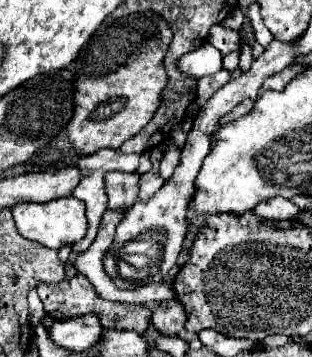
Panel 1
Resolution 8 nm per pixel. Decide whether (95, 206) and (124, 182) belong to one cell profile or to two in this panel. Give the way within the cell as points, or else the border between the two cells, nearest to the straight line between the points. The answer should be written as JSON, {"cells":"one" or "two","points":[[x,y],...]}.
{"cells":"two","points":[[108,208],[108,197],[107,192],[105,191],[104,182],[106,174],[109,171],[124,171],[127,173],[136,172]]}

